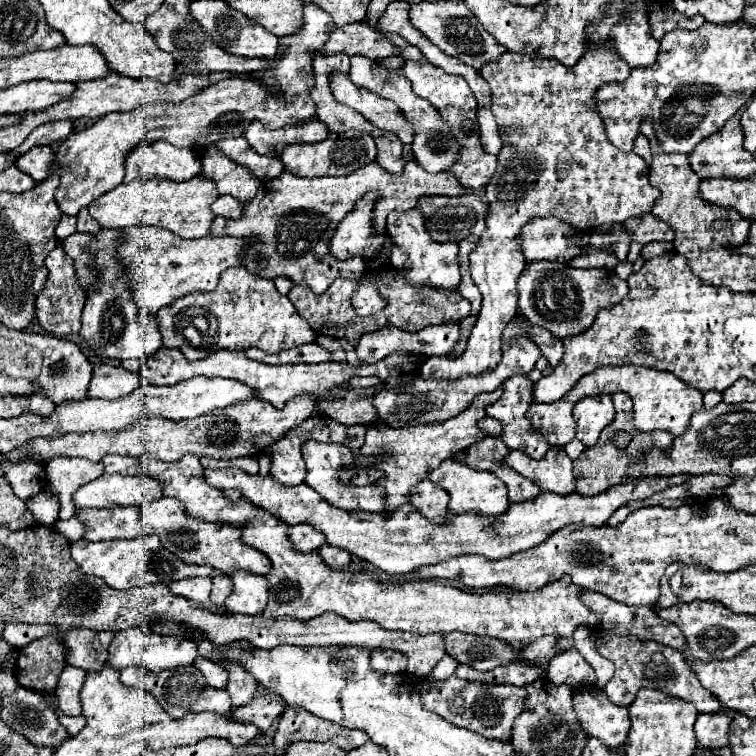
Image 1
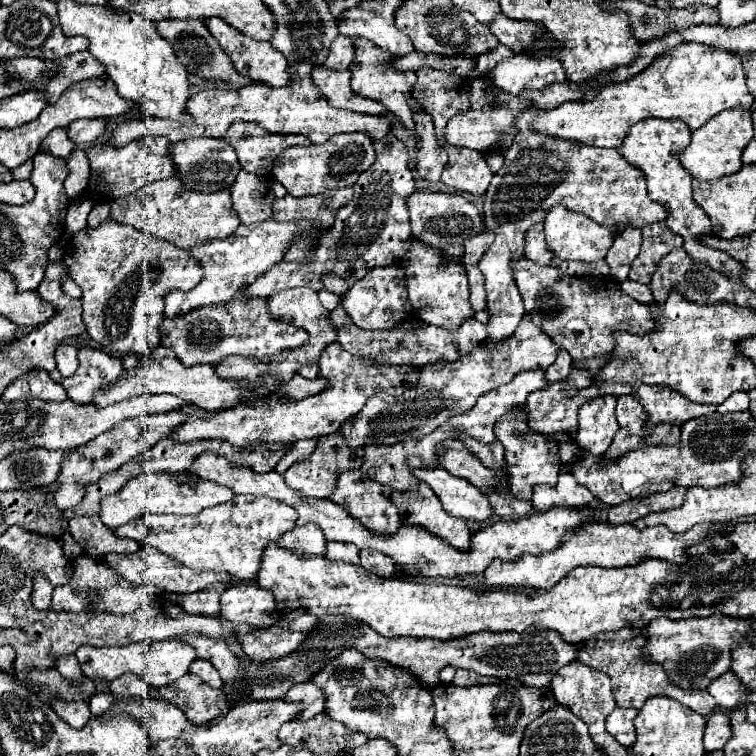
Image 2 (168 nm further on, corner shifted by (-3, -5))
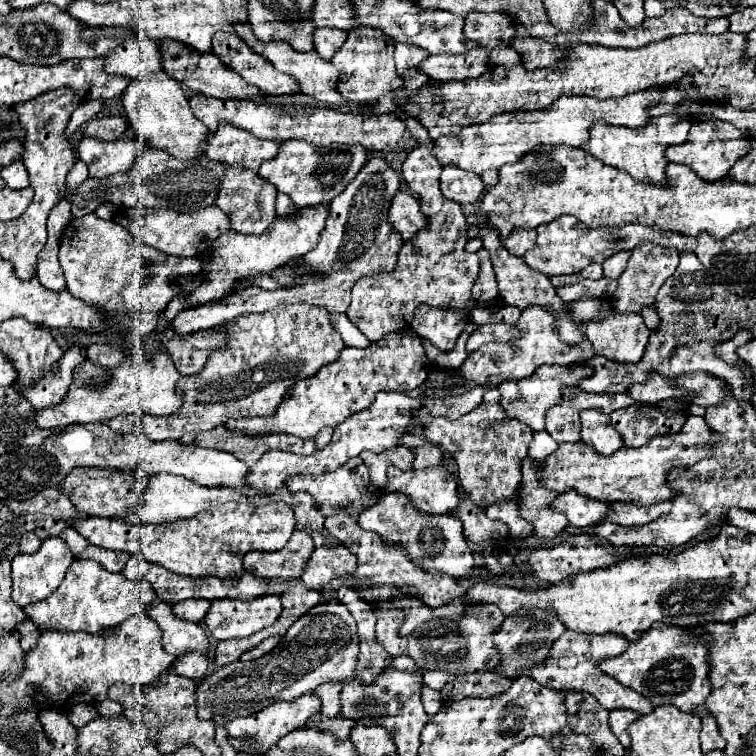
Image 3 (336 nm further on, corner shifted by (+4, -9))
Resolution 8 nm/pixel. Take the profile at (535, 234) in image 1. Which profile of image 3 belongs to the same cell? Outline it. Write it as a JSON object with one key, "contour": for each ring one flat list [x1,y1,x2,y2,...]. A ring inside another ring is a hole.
{"contour":[[524,229,524,231,514,231,508,239,504,239,504,247,512,251,512,255,522,257,526,251,536,247,536,231,534,229]]}

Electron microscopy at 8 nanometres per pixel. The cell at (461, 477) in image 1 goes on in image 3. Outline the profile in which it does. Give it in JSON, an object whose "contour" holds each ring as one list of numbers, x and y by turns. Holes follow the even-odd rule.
{"contour":[[390,467,388,487,384,487,384,491,404,491,414,499,420,511,436,515,452,513,460,503,456,479,444,467,430,467,422,471,400,471]]}

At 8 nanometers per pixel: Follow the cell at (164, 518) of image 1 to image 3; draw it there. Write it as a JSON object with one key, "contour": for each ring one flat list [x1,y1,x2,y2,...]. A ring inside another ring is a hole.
{"contour":[[226,503,220,507,210,507,208,511,202,511,192,519,178,519,176,523,132,525,120,523,118,519,80,517,72,525,92,545,112,551,128,551,130,555,142,553,148,561,158,563,174,573,194,577,212,575,218,579,236,579,244,573,242,557,254,549,258,551,282,549,294,531,296,519,286,503,268,503,260,507,250,503]]}

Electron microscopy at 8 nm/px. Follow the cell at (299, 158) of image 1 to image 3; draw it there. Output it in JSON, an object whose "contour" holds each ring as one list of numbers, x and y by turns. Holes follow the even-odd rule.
{"contour":[[288,141,282,143,276,159,270,159,268,163,264,163,264,167,260,167,258,175,268,179,280,193,286,193,296,203,296,207,312,207,330,203,336,195,340,195,368,159,370,153,360,145,338,145,322,153,310,143]]}

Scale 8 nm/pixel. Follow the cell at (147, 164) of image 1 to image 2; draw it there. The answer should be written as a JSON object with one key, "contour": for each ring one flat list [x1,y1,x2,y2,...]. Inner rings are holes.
{"contour":[[143,137,133,139,123,147,111,147,109,143,99,143,87,149,87,157,91,161,91,173,99,175,99,193,107,199,115,199,121,195,131,195,145,187,147,183,177,177,177,171,167,155,169,139,167,137]]}

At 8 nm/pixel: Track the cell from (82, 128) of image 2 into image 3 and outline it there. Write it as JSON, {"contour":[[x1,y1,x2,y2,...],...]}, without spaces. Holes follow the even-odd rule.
{"contour":[[102,117,102,119,92,119,84,127,82,135,100,139,100,141,116,141,122,137,122,133,128,129,126,121,122,117]]}

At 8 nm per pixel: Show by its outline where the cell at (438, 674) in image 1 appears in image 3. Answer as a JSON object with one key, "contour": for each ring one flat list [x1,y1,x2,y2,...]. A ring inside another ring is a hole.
{"contour":[[426,671,424,673,424,683,432,689,440,689,444,683,448,683,452,679,454,679,454,675,444,673,444,671]]}

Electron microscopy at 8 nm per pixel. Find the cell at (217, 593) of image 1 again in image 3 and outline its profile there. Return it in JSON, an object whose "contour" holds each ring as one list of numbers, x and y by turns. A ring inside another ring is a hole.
{"contour":[[184,599,180,603,172,603,170,605,174,615,192,623,202,623,204,615,210,609,210,601,208,599]]}

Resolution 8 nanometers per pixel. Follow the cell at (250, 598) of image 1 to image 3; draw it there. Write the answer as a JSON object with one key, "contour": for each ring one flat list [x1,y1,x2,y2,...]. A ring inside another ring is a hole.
{"contour":[[264,595,256,599,216,599,206,613,206,629,214,639,250,637,270,627,282,611,278,595]]}

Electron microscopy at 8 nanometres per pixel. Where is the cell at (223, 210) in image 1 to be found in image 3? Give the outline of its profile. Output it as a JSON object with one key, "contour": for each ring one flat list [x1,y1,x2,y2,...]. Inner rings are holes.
{"contour":[[230,167,224,173,224,179,220,181,220,191,216,197,216,205,228,213,232,221,232,229,240,233,264,233,270,223,276,219,276,187,262,179,256,171,240,171,240,167]]}

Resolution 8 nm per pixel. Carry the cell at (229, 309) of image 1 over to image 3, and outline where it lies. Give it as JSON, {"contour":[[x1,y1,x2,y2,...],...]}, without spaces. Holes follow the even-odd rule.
{"contour":[[170,325,162,327,160,341,166,347,166,353,176,363,176,369,182,375,194,375,200,373,206,365,212,351,218,351,226,347,228,333,220,327,178,335]]}

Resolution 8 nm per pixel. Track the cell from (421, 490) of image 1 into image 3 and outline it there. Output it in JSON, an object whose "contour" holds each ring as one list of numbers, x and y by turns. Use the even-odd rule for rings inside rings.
{"contour":[[382,493,372,507,360,513,358,523,364,529,376,531,386,543,402,543,408,549,410,559,432,575,444,573,450,577,464,577,474,565,472,551,468,549,462,532,462,521,454,515,430,515,418,511,412,499,404,493]]}

